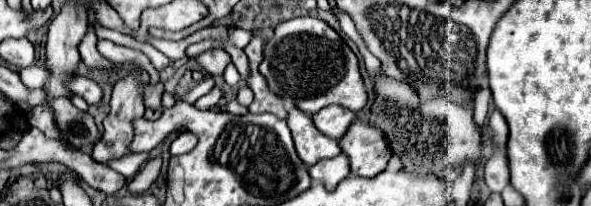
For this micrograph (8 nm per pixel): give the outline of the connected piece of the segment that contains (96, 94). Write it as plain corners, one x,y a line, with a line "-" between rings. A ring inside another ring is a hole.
75,76
75,78
71,78
69,88
71,88
77,96
81,96
89,106
99,104
99,102
103,100
103,90
99,88
97,82
93,82
93,80
89,80
89,78

